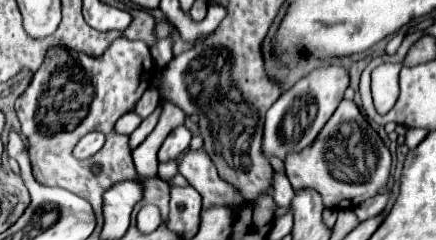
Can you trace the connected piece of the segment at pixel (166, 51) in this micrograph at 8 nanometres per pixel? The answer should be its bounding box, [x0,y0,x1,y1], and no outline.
[151,37,173,67]

